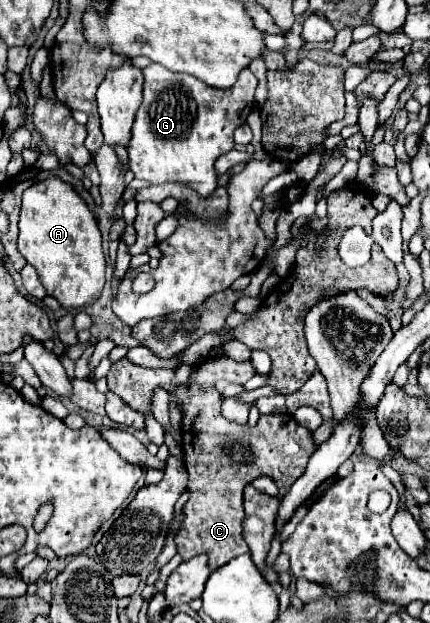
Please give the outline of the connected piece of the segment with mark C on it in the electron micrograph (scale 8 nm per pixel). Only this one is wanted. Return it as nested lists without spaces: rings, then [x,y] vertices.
[[[217,355],[193,367],[189,381],[175,389],[183,415],[181,435],[189,473],[189,501],[183,507],[185,521],[175,541],[183,559],[191,559],[197,553],[209,555],[211,571],[249,551],[241,527],[243,487],[253,479],[267,475],[277,483],[279,491],[285,491],[303,475],[309,455],[317,451],[311,431],[301,427],[293,415],[261,415],[255,427],[237,425],[221,415],[223,395],[213,389],[215,381],[225,379],[243,385],[253,375],[255,369],[251,363],[237,363],[225,355]]]

